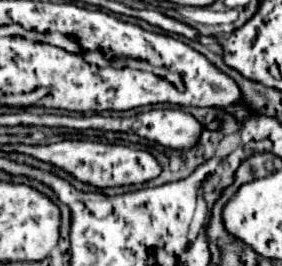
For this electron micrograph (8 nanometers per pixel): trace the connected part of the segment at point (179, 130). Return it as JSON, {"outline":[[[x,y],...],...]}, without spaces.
{"outline":[[[151,109],[137,117],[141,127],[135,131],[139,137],[161,143],[175,151],[187,151],[197,145],[205,127],[187,111],[181,109]]]}

